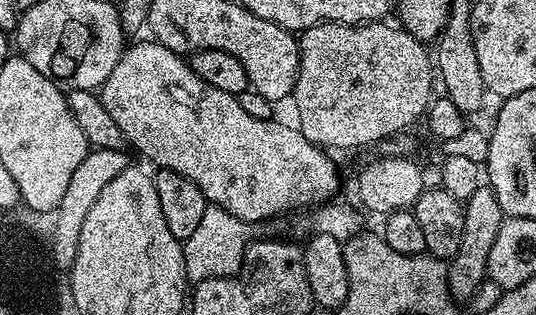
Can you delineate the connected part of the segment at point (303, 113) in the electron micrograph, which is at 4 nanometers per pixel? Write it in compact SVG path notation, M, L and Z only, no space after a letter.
M373 22L371 24L315 24L313 28L306 28L299 33L300 41L300 65L298 66L298 78L292 91L291 99L296 100L296 116L300 133L310 142L314 142L319 148L333 150L332 148L364 148L367 144L379 145L385 138L395 137L403 133L403 128L408 128L416 119L423 117L428 111L430 101L433 99L432 80L434 84L434 60L426 49L425 41L418 40L404 28L395 23Z

